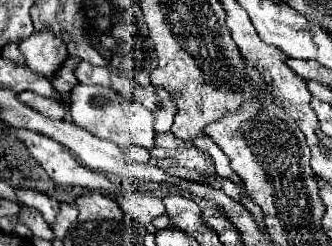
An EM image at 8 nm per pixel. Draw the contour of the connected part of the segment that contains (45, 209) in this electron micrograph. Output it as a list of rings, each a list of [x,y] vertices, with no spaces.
[[[23,189],[17,191],[17,197],[19,197],[19,201],[23,201],[23,203],[27,203],[29,207],[37,209],[37,211],[43,215],[45,223],[47,223],[49,227],[53,227],[55,217],[57,217],[57,213],[59,213],[59,203],[57,203],[53,197],[43,195],[43,193],[39,193],[39,191],[23,191]]]

